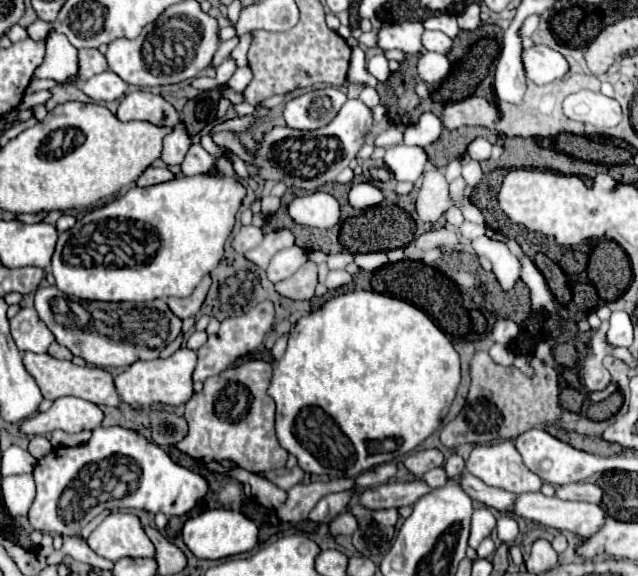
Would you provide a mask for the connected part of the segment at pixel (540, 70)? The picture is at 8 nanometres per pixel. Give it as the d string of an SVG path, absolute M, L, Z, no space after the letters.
M531 46L521 54L525 76L535 84L547 84L563 78L569 70L567 60L549 46Z

